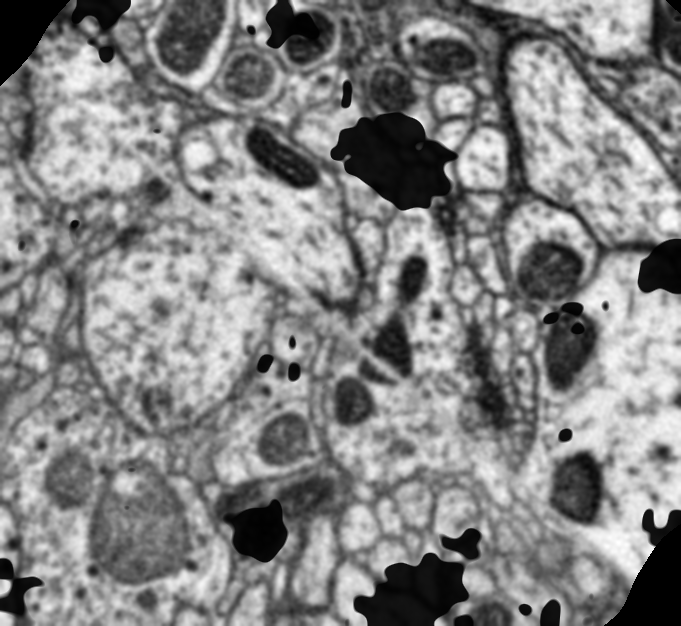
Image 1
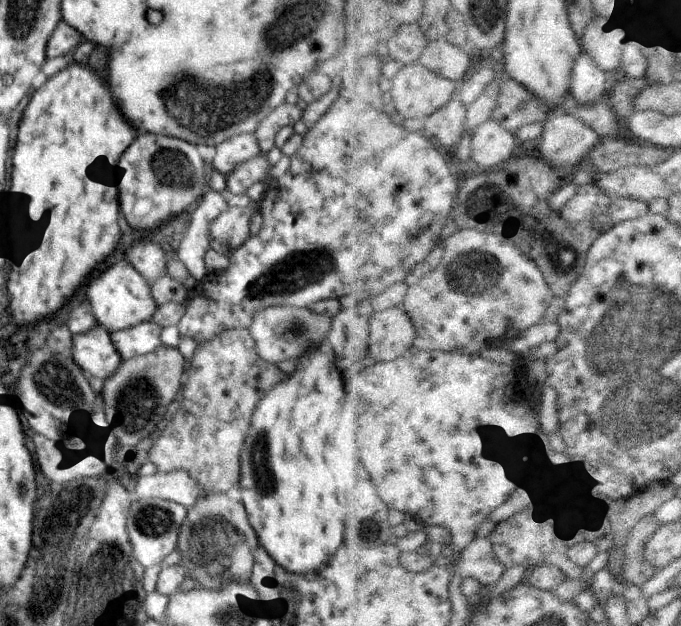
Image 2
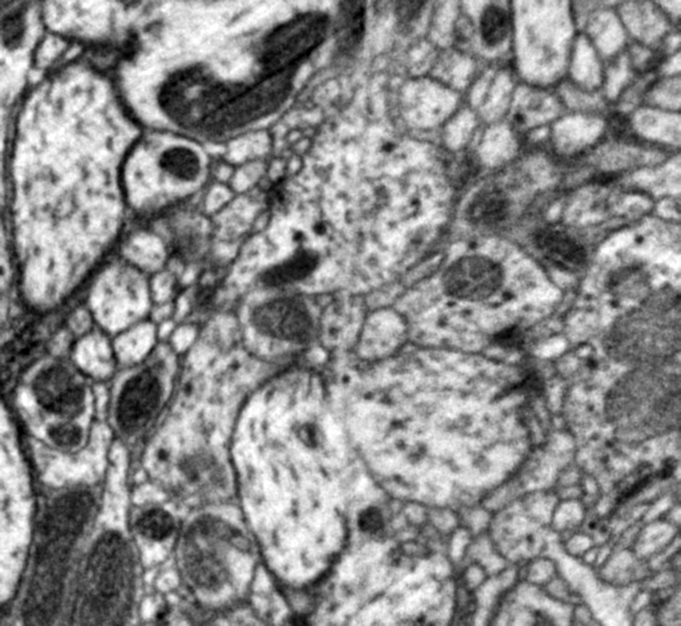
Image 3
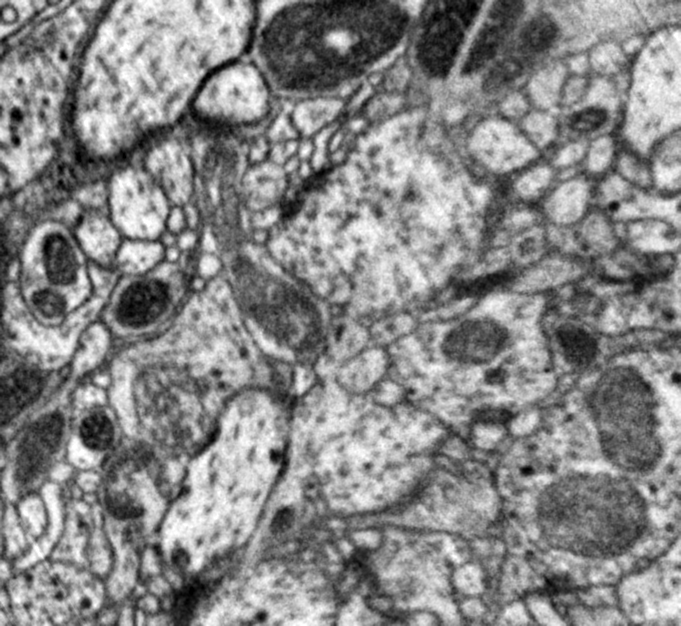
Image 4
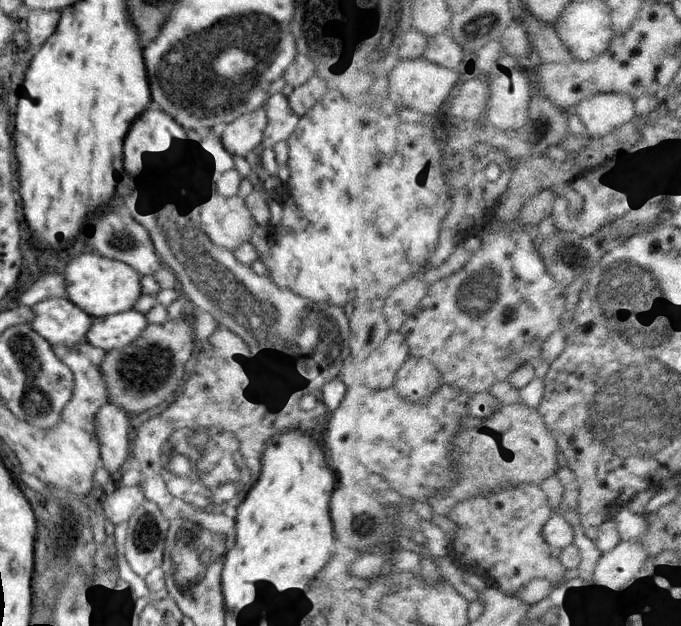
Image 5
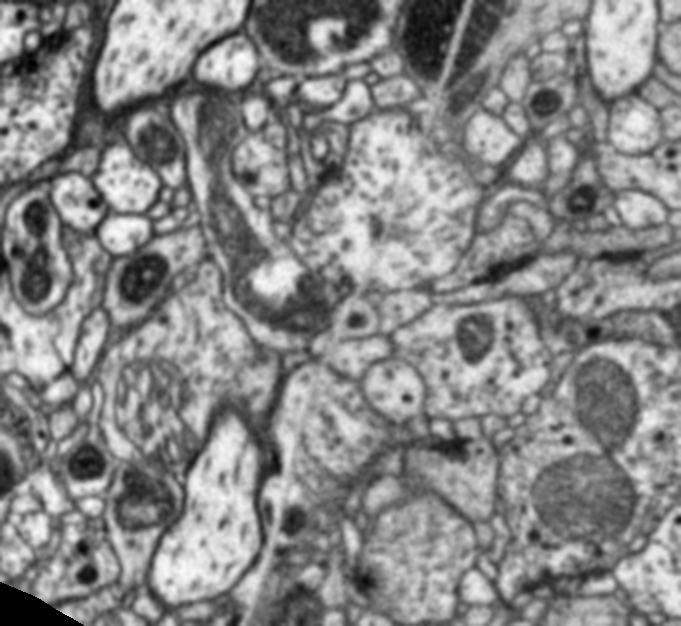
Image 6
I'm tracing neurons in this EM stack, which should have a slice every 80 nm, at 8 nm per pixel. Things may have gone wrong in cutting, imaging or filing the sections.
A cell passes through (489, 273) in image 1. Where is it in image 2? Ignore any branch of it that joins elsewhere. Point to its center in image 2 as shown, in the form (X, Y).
(191, 249)

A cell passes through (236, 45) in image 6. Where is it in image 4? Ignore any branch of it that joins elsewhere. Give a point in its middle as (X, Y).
(237, 97)

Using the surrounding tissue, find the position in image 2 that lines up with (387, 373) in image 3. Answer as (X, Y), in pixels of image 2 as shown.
(394, 378)

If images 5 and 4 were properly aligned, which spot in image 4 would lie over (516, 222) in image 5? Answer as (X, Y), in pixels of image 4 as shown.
(531, 298)

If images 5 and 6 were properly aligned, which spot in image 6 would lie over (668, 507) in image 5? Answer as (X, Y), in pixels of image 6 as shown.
(585, 601)

